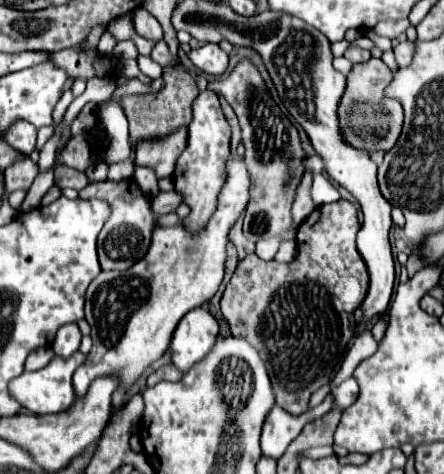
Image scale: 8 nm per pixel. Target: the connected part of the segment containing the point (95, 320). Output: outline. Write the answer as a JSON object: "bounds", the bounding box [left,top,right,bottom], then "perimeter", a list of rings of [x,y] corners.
{"bounds":[73,151,251,409],"perimeter":[[[231,151],[227,159],[227,179],[217,197],[217,209],[199,233],[189,231],[183,221],[173,227],[157,227],[143,259],[125,271],[101,271],[91,281],[85,295],[85,319],[91,325],[93,349],[85,365],[73,375],[77,397],[87,393],[95,377],[115,373],[121,377],[121,387],[119,393],[115,393],[113,409],[121,409],[127,389],[167,351],[181,317],[211,301],[225,275],[229,233],[249,205],[249,189],[251,175],[245,159],[237,151]]]}

